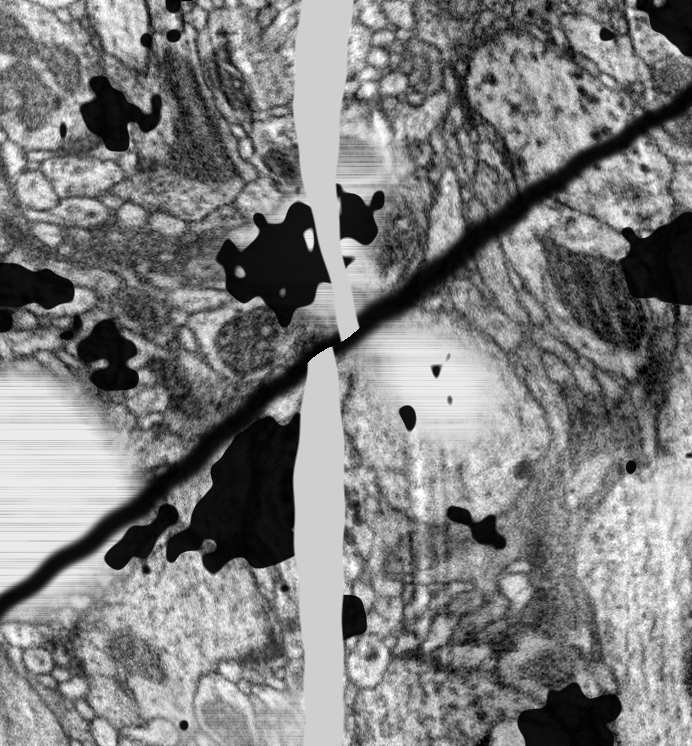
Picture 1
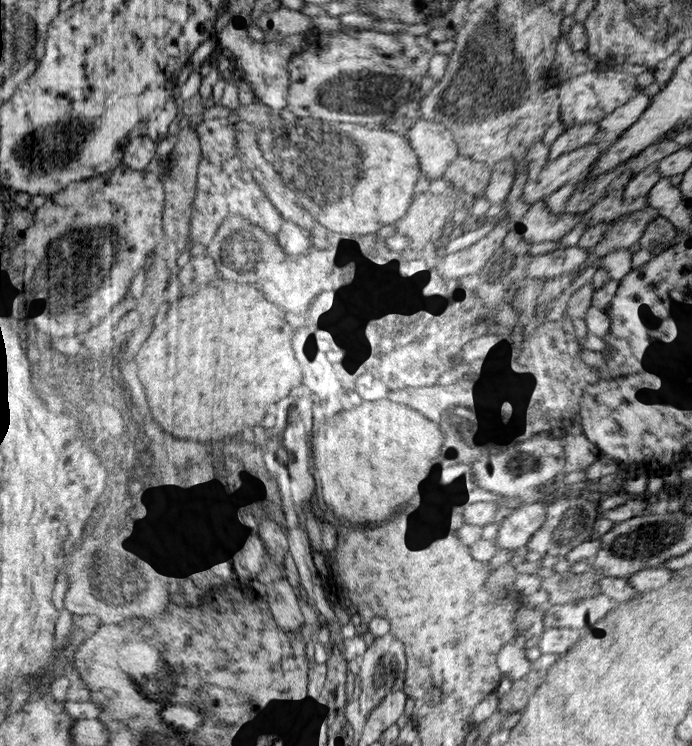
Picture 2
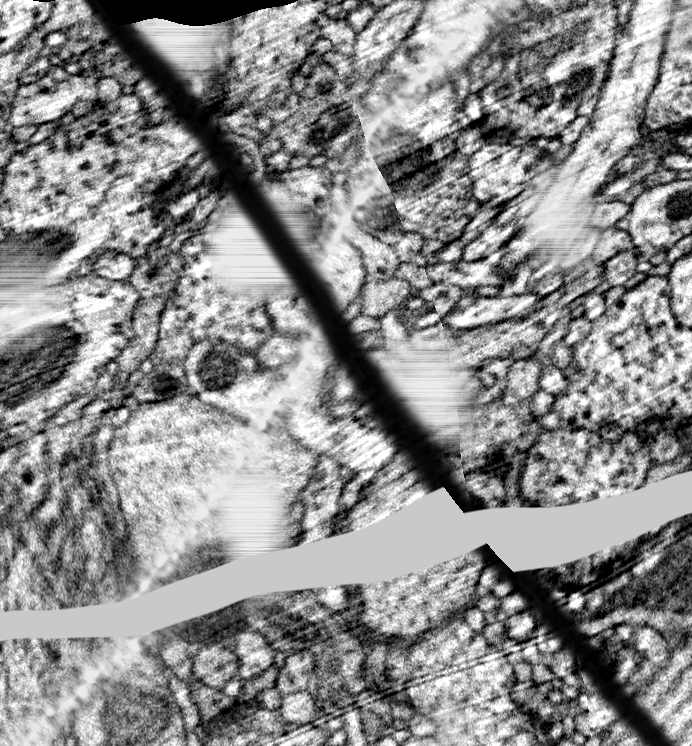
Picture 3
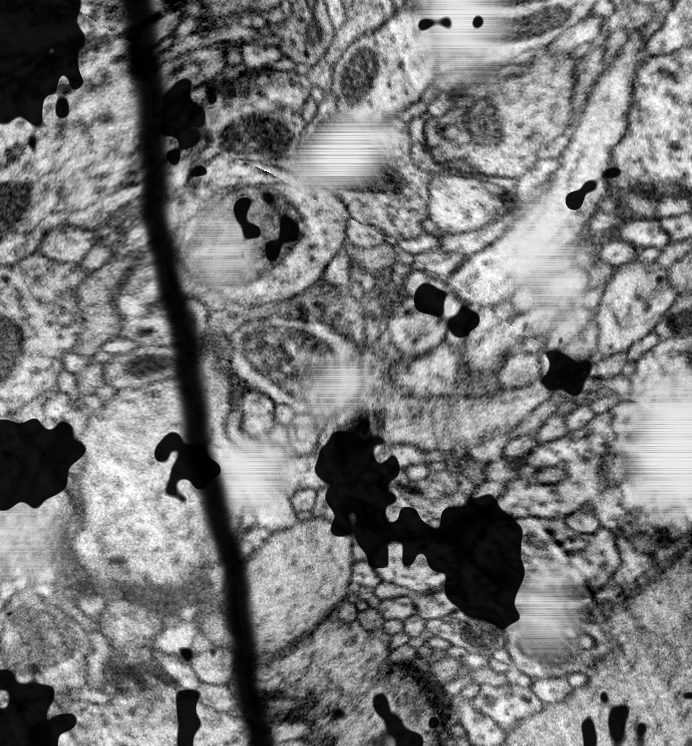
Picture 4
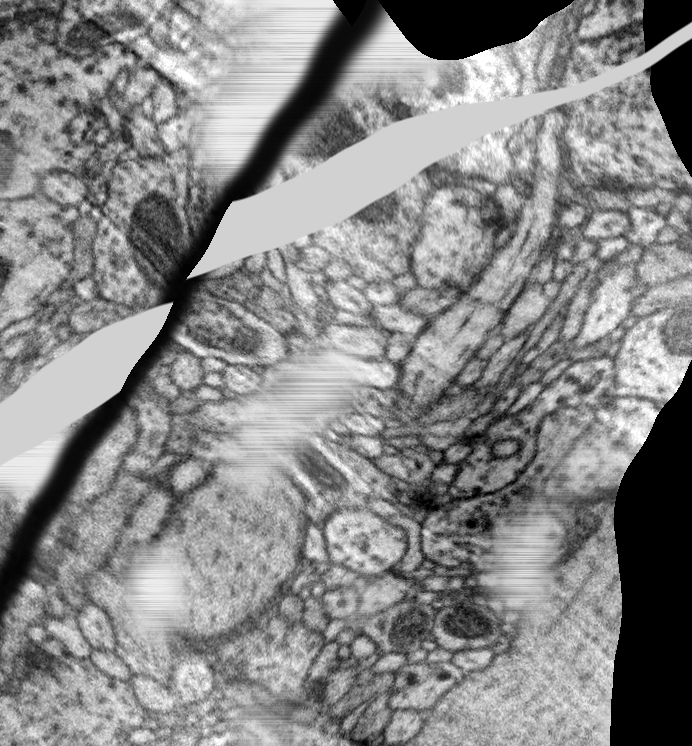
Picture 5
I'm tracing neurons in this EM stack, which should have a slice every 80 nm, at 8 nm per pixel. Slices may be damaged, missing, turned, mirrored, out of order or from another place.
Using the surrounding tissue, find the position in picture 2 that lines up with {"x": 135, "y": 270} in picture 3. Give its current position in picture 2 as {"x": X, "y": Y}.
{"x": 156, "y": 160}

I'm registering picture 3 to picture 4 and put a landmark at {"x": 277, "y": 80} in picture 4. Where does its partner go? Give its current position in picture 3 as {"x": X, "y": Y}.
{"x": 295, "y": 177}

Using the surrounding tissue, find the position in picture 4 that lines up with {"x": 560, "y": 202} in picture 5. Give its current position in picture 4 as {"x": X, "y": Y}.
{"x": 589, "y": 204}

